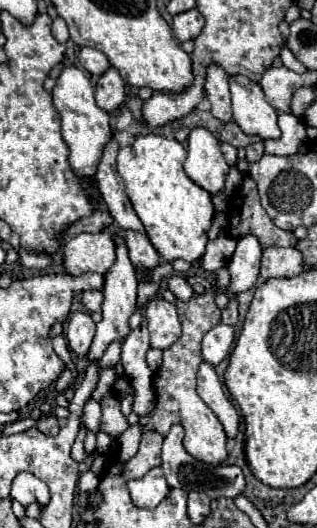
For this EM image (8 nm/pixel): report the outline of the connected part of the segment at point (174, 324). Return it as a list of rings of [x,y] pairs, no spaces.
[[[153,297],[147,303],[145,319],[149,325],[153,349],[167,349],[179,339],[181,323],[177,317],[177,309],[173,303],[165,301],[163,297]]]

